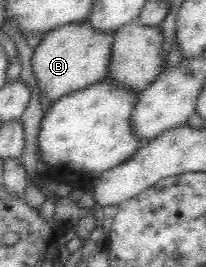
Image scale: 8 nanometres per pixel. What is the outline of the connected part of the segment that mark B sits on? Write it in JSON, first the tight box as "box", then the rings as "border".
{"box":[31,22,115,103],"border":[[[67,22],[55,26],[41,37],[41,42],[34,49],[31,58],[33,73],[37,79],[40,93],[44,93],[51,103],[63,94],[74,89],[101,81],[109,75],[111,47],[115,41],[115,30],[97,30],[91,22]]]}

